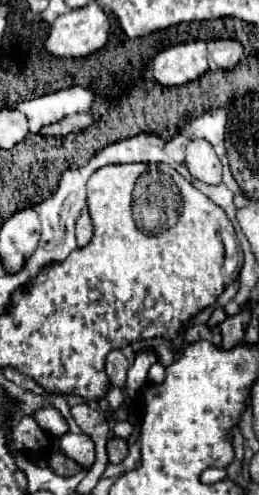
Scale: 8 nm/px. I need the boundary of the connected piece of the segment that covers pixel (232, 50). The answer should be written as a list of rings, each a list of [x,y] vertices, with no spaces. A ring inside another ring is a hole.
[[[235,39],[209,41],[207,47],[209,47],[209,69],[211,71],[229,71],[239,63],[243,55],[243,45]]]

